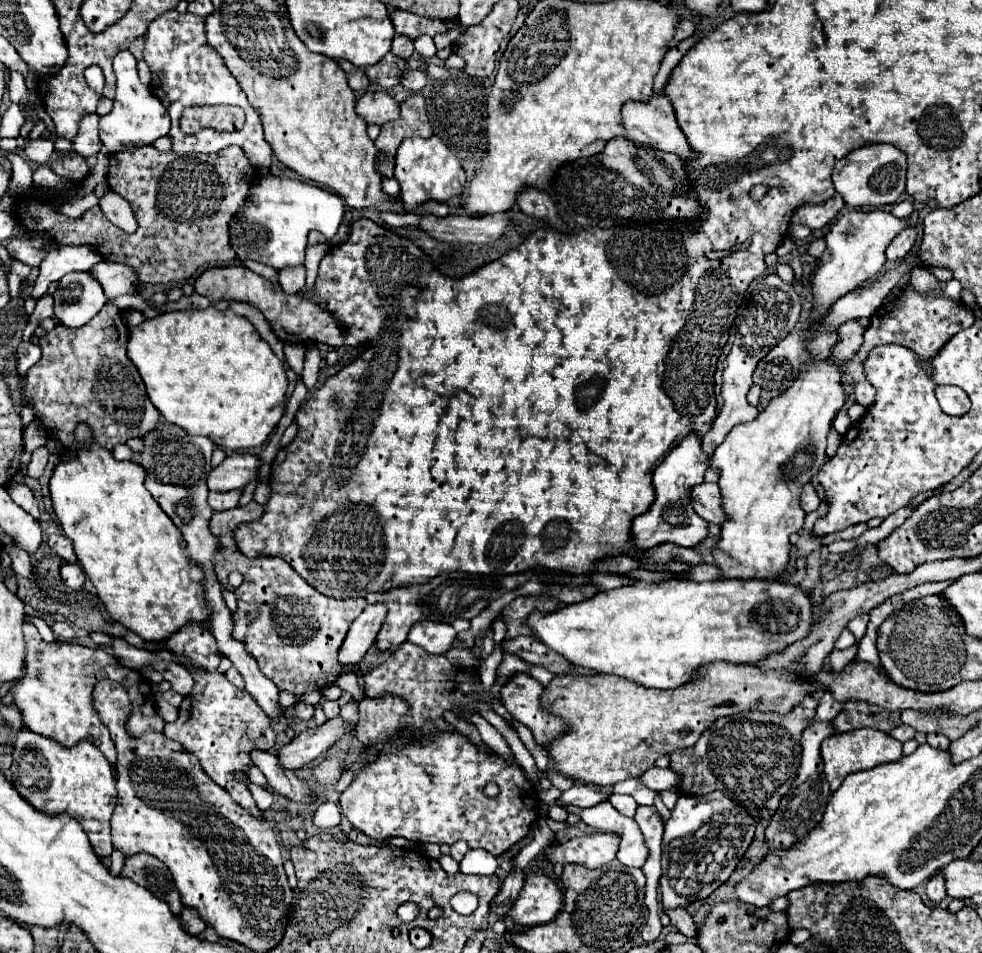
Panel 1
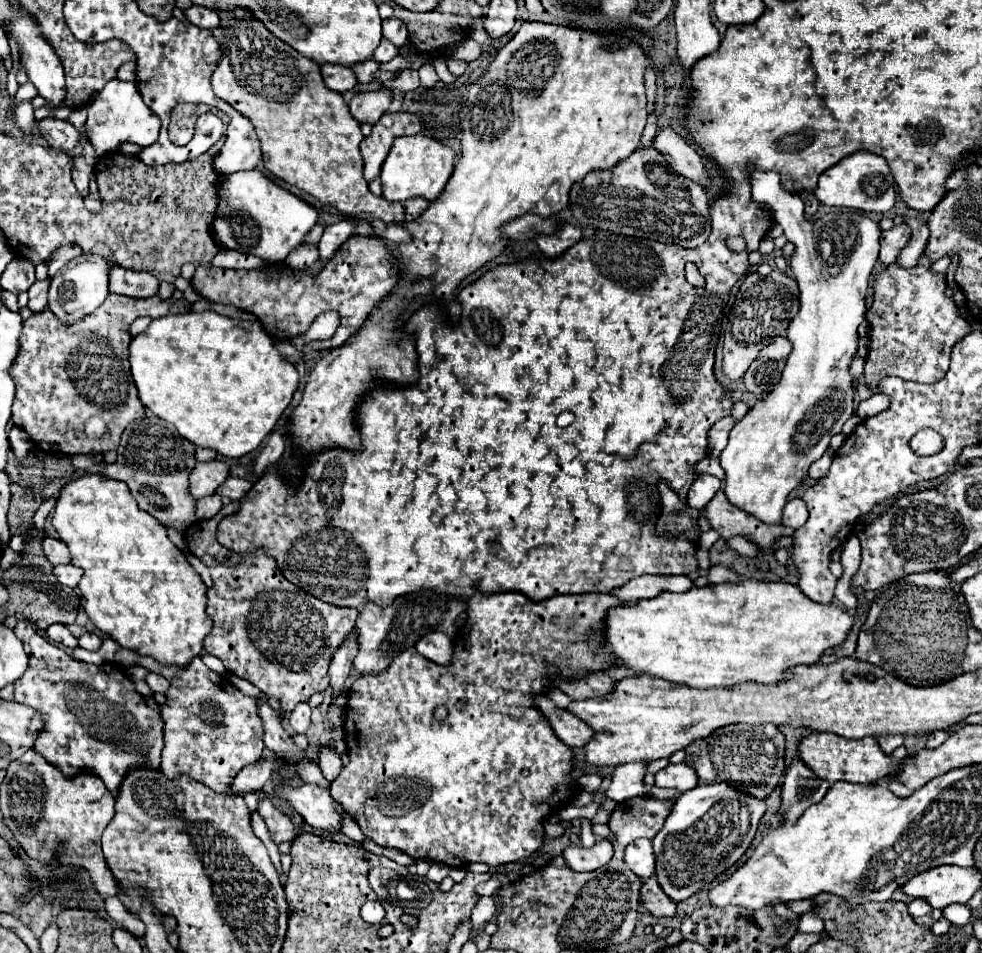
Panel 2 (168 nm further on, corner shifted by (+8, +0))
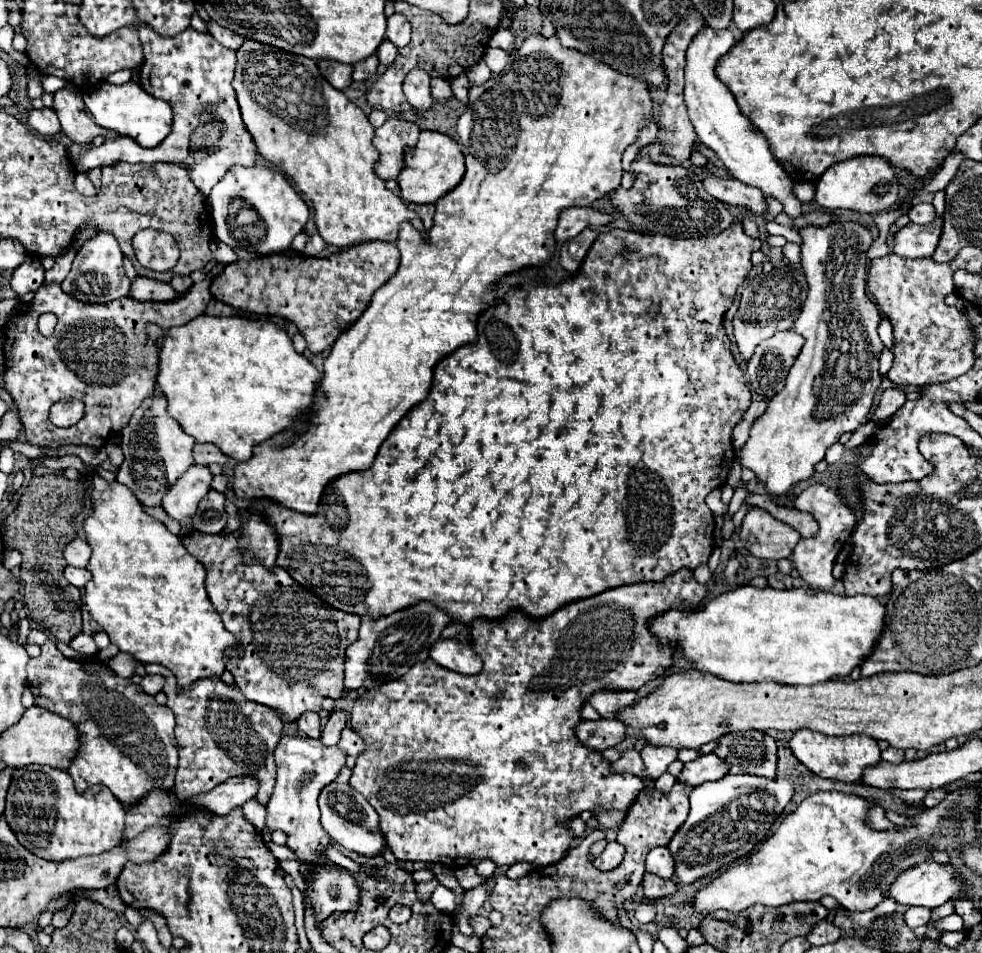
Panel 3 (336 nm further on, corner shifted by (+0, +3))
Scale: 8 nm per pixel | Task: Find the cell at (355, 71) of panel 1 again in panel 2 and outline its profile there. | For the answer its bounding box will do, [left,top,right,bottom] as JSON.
[321,63,357,93]

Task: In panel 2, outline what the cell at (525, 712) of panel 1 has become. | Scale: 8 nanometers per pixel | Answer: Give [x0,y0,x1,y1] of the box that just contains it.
[537,695,593,747]

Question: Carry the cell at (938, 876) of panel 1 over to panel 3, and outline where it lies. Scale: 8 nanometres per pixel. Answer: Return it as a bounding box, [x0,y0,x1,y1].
[905,906,931,928]

